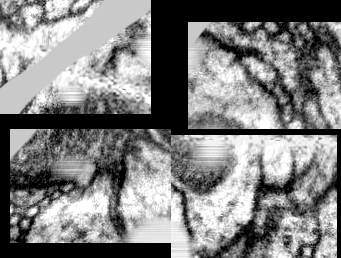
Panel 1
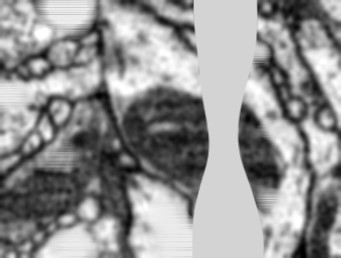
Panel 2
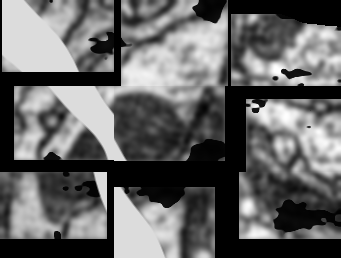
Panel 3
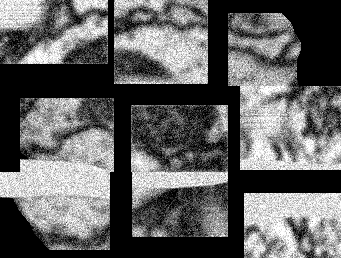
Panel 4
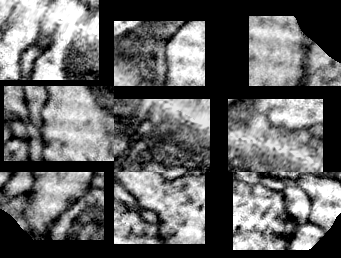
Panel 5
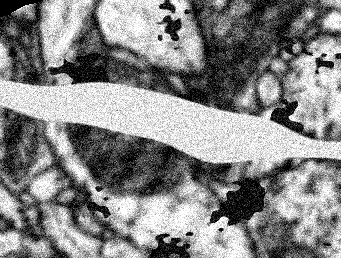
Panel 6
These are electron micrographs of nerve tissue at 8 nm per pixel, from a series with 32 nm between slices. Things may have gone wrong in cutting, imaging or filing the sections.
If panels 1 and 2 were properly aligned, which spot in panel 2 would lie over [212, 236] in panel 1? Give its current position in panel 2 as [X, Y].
[279, 247]

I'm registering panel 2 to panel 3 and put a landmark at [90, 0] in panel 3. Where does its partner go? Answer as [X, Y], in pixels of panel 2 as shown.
[282, 13]

